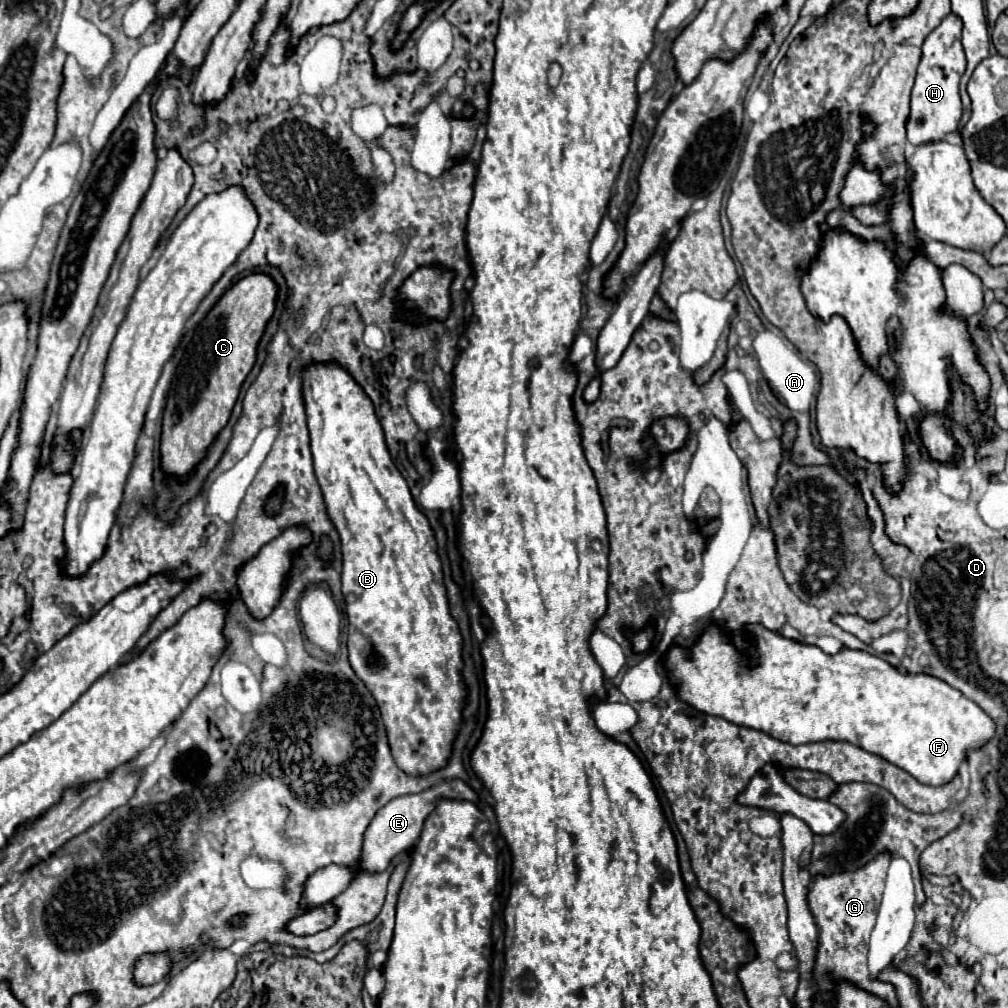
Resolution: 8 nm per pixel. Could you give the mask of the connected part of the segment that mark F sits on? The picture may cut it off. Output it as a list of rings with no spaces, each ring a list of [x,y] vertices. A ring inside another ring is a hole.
[[[710,626],[690,652],[672,646],[664,660],[670,682],[678,686],[678,696],[704,714],[762,730],[782,742],[806,744],[844,740],[856,744],[896,764],[928,786],[942,786],[954,780],[968,752],[980,750],[996,732],[996,722],[978,704],[940,678],[928,674],[900,674],[886,660],[862,650],[842,648],[838,654],[830,656],[818,646],[792,642],[762,626],[748,626],[748,636],[756,640],[748,656],[740,654],[718,626]]]

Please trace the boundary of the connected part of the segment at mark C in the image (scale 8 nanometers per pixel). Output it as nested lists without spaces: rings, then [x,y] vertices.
[[[248,274],[230,286],[196,326],[192,346],[186,346],[176,368],[164,408],[160,440],[162,474],[186,480],[206,458],[220,430],[228,424],[240,388],[256,364],[258,344],[276,310],[276,296],[278,284],[270,274]]]

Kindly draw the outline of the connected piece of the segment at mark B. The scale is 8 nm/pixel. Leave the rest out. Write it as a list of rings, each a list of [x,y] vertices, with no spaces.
[[[330,362],[330,364],[310,364],[304,370],[304,404],[306,404],[306,414],[308,414],[308,430],[310,430],[310,446],[312,446],[312,456],[314,456],[316,478],[318,478],[318,484],[322,488],[322,494],[324,494],[328,516],[334,522],[334,526],[340,534],[340,544],[342,544],[342,562],[344,562],[342,594],[344,594],[344,600],[346,600],[346,616],[348,616],[348,624],[350,624],[348,626],[350,664],[380,706],[382,720],[384,720],[384,726],[386,726],[386,732],[388,732],[388,740],[390,740],[390,748],[392,748],[392,756],[394,756],[396,764],[412,776],[422,776],[422,774],[428,774],[432,770],[446,766],[450,752],[452,752],[452,740],[454,740],[458,724],[462,720],[462,706],[464,706],[464,698],[466,698],[466,688],[464,688],[462,678],[460,678],[462,638],[460,638],[458,626],[456,626],[456,622],[450,616],[450,610],[448,610],[446,588],[444,588],[444,582],[442,582],[442,564],[440,564],[440,558],[436,554],[434,532],[432,532],[426,516],[416,508],[416,502],[414,502],[414,498],[408,490],[406,480],[402,478],[402,474],[398,472],[398,468],[394,466],[394,462],[388,454],[388,448],[386,448],[386,442],[384,442],[384,432],[382,432],[382,426],[378,422],[378,416],[374,412],[370,398],[364,394],[364,390],[354,382],[354,378],[342,366],[338,366],[334,362]]]

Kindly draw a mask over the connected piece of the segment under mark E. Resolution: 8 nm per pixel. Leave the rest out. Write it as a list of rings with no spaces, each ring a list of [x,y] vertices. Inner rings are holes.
[[[444,780],[424,792],[418,794],[406,794],[406,796],[398,796],[396,800],[390,800],[384,808],[380,808],[374,816],[374,820],[370,822],[366,836],[364,836],[364,848],[362,848],[362,862],[358,868],[364,868],[368,872],[382,872],[388,868],[390,860],[416,846],[422,826],[428,818],[428,814],[436,808],[436,804],[444,798],[456,798],[456,800],[470,800],[476,802],[478,796],[474,794],[474,790],[470,790],[470,786],[464,780]]]

